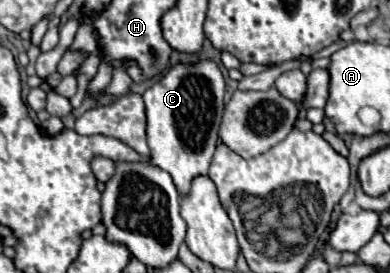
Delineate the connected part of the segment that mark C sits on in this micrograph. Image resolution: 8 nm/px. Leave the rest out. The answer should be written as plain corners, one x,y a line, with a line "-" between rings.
197,60
195,64
179,62
143,94
147,108
147,142
151,148
149,160
171,174
181,194
187,192
195,176
207,174
219,140
217,132
223,114
223,96
225,80
213,60

